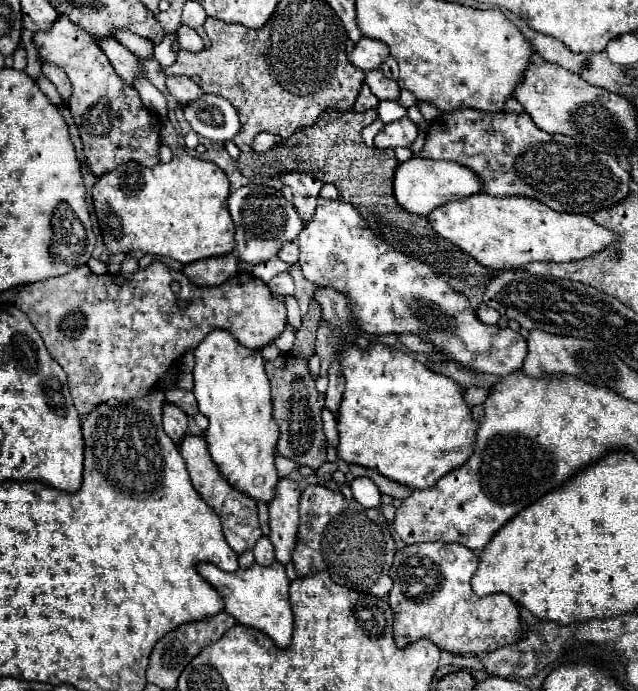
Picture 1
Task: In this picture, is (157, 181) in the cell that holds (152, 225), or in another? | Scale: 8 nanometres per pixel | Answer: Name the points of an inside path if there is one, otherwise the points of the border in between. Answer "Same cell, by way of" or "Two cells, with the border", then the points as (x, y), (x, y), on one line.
Same cell, by way of (156, 203)

